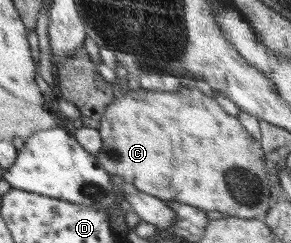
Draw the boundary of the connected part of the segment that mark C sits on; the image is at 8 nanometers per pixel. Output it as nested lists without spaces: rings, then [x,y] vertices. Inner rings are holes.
[[[180,86],[174,92],[142,88],[128,91],[107,106],[97,131],[102,140],[96,155],[100,166],[146,194],[240,218],[262,220],[270,208],[263,147],[248,136],[238,117],[228,116],[196,86]],[[186,108],[194,108],[194,114],[206,116],[204,124],[190,118],[194,128],[218,128],[218,132],[212,136],[184,132],[178,118],[184,116],[182,110]]]

